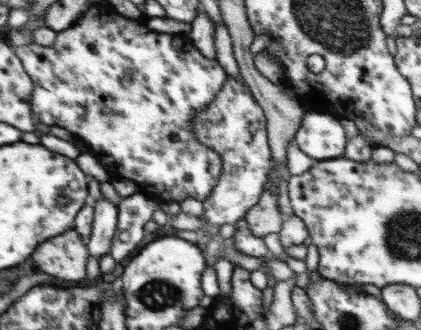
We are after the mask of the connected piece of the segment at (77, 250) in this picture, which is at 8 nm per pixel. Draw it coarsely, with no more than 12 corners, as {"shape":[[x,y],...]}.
{"shape":[[74,227],[33,259],[68,285],[89,278],[88,241]]}

